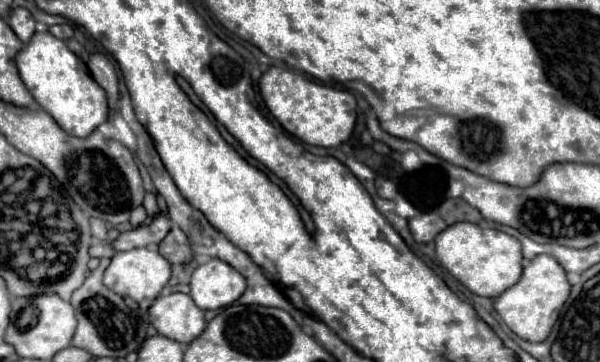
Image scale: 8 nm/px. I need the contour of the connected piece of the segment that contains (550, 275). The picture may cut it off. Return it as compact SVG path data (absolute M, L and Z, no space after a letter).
M539 254L533 260L525 262L521 280L511 288L507 288L501 296L497 296L493 306L513 334L529 342L543 342L549 336L553 324L557 322L559 310L569 298L569 290L571 290L571 284L567 282L567 276L561 264L549 254Z

